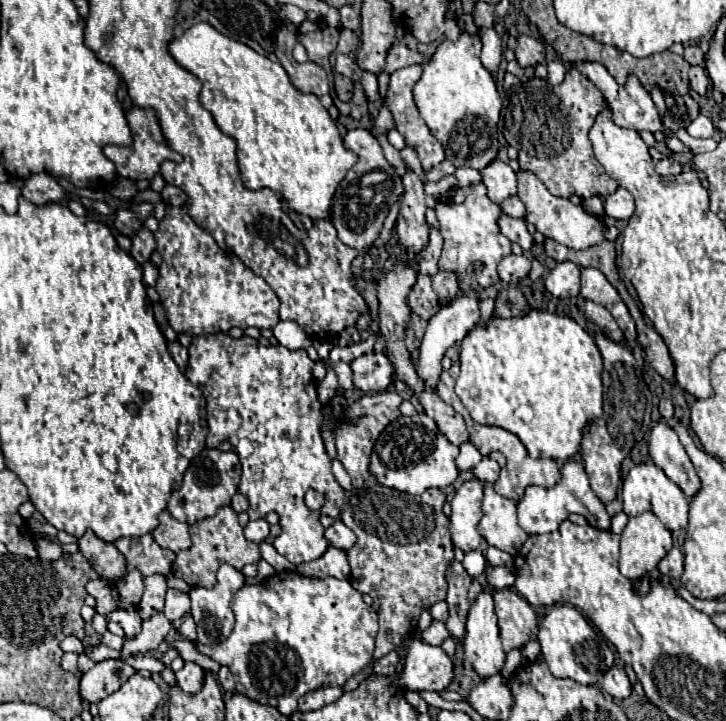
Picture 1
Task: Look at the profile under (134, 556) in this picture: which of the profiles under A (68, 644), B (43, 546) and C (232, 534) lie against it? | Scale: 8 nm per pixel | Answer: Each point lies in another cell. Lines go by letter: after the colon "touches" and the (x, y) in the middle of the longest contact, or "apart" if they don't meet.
A: apart
B: apart
C: touches (173, 561)

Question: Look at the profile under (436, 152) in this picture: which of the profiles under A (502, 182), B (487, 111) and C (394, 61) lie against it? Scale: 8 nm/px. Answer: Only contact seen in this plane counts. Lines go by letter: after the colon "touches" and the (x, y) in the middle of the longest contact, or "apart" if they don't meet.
A: apart
B: touches (422, 118)
C: touches (405, 67)

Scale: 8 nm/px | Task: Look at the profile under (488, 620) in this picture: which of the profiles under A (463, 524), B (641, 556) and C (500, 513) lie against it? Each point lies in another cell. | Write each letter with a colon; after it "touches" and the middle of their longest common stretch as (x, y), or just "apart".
A: apart
B: apart
C: apart

